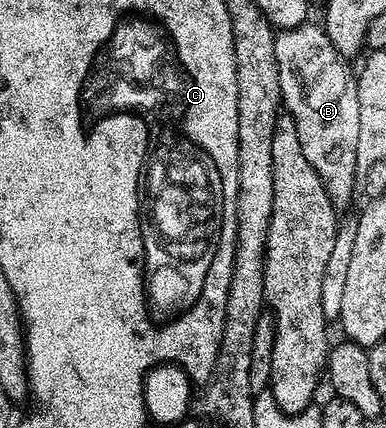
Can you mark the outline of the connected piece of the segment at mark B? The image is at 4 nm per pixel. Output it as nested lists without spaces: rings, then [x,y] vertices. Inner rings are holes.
[[[305,23],[285,28],[275,36],[274,44],[283,110],[295,125],[301,153],[321,178],[330,202],[341,209],[351,201],[358,183],[356,144],[357,134],[360,133],[360,115],[357,78],[353,70],[350,71],[347,58],[328,41],[325,30],[319,24]]]

